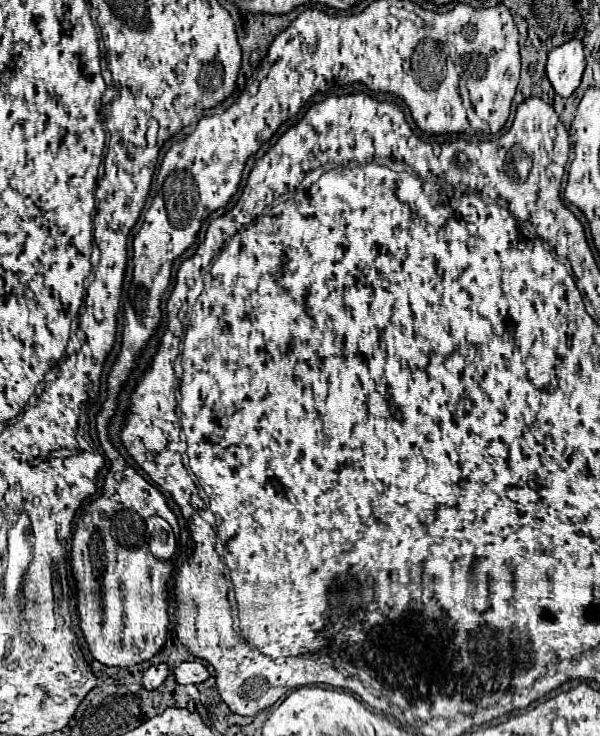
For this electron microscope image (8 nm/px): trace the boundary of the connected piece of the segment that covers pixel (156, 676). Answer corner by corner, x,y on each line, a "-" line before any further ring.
167,664
151,666
147,672
143,672
143,686
145,686
147,690
155,690
155,688
159,688
159,686
165,682
167,674
169,674

